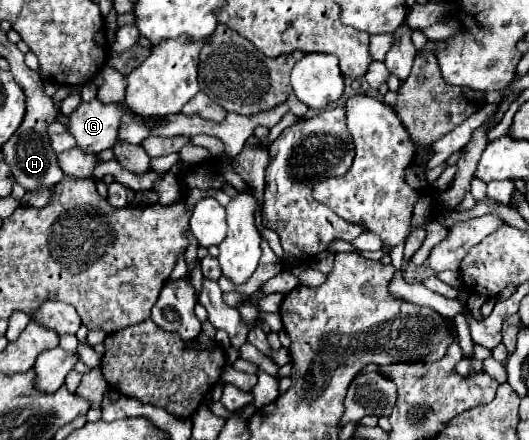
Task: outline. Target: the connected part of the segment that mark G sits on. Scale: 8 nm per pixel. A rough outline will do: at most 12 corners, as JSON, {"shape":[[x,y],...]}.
{"shape":[[80,103],[68,133],[84,153],[110,149],[124,107]]}

